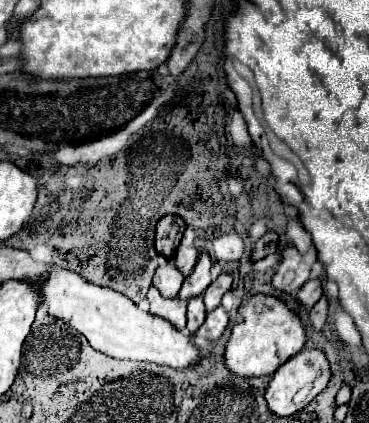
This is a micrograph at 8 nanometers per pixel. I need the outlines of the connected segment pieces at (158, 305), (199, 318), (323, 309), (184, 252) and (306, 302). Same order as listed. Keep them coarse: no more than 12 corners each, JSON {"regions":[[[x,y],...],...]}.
{"regions":[[[156,287],[146,299],[150,313],[168,319],[176,329],[186,327],[186,303],[164,299]],[[200,297],[188,301],[188,331],[196,333],[206,319]],[[322,297],[310,311],[310,323],[320,329],[328,319],[328,299]],[[196,247],[176,251],[172,263],[184,277],[192,273],[200,253]],[[320,279],[306,281],[298,301],[312,307],[322,297]]]}

